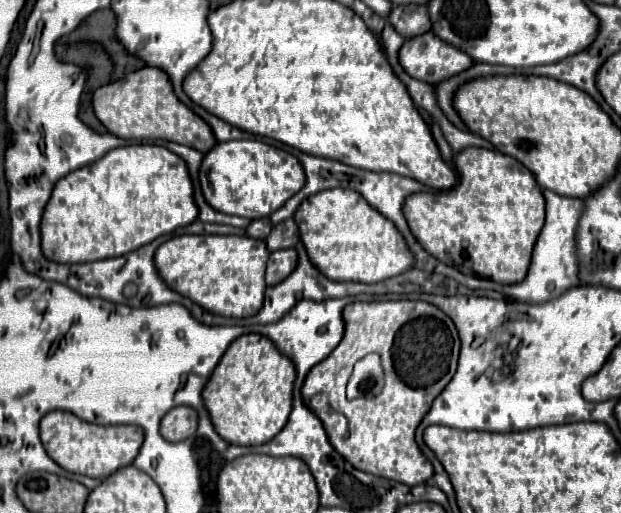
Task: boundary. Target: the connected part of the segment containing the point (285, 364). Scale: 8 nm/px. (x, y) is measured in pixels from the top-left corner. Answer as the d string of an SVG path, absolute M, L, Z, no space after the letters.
M248 333L228 347L220 365L208 379L202 397L214 429L224 441L234 445L262 445L276 437L286 425L292 411L294 381L296 365L292 365L292 361L284 357L268 337Z

